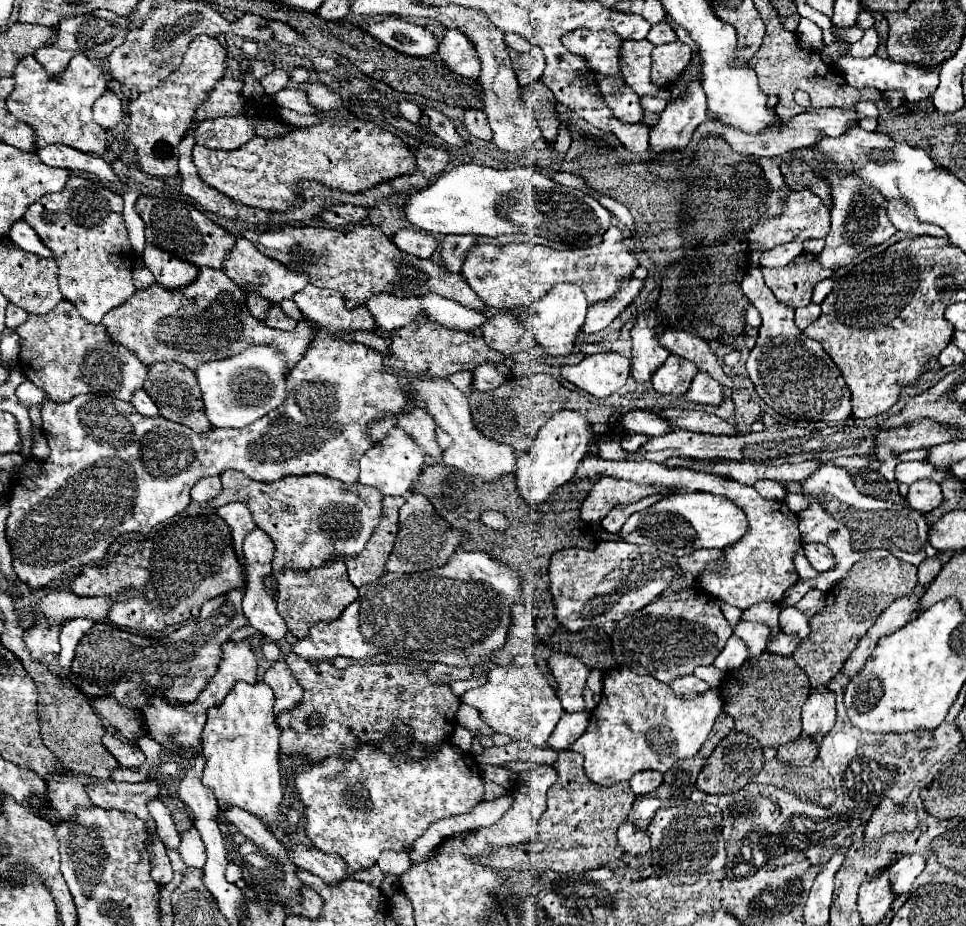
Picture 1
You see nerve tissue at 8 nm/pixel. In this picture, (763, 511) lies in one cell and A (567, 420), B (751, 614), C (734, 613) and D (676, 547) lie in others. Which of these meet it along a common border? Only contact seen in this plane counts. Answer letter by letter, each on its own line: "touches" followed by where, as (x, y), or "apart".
A: touches (578, 466)
B: touches (760, 602)
C: touches (731, 604)
D: touches (731, 502)

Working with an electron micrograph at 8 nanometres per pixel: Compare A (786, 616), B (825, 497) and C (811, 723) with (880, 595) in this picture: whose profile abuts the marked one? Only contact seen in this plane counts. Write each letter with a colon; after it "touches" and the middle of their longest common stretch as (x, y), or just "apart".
A: touches (809, 629)
B: touches (847, 573)
C: touches (818, 687)

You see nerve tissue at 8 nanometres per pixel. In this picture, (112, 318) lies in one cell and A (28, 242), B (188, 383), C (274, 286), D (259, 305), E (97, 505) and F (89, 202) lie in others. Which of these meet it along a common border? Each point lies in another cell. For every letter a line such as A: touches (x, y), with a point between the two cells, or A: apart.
A: apart
B: touches (174, 361)
C: touches (230, 278)
D: touches (247, 308)
E: touches (313, 339)
F: touches (117, 305)

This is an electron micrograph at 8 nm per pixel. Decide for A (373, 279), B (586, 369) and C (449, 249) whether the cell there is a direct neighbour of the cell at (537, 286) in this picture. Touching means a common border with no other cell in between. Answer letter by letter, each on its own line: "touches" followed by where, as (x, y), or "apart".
A: touches (474, 291)
B: apart
C: touches (465, 257)

